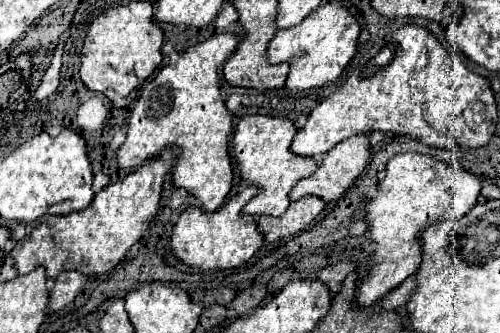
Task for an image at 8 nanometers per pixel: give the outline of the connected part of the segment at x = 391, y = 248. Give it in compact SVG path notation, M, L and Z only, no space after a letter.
M401 153L395 155L387 163L385 179L379 183L377 195L365 205L365 221L371 231L371 241L377 245L377 249L371 253L371 263L367 277L363 277L355 301L359 307L369 307L375 305L385 293L401 285L409 275L417 271L417 265L421 261L421 245L419 245L419 235L433 223L433 221L443 221L443 219L453 219L459 221L465 217L465 213L477 203L479 191L481 191L481 181L471 175L469 171L463 171L459 167L447 167L441 161L435 161L433 157L425 157L419 153Z

